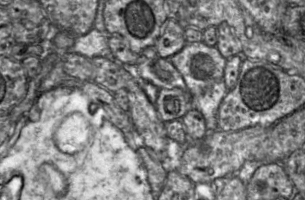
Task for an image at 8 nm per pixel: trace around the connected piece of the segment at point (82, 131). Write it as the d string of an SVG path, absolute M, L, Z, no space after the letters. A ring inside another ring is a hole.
M75 112L66 116L54 134L54 142L58 149L67 154L75 154L82 150L91 135L91 125L87 118Z

